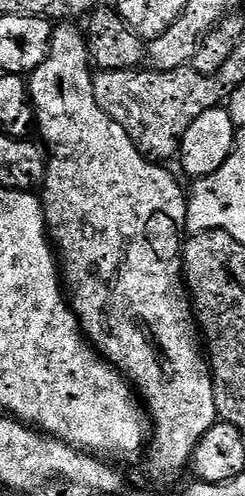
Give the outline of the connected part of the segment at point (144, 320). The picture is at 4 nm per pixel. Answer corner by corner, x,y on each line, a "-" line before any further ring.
68,21
53,26
52,44
48,50
46,61
42,61
42,65
38,65
38,69
32,72
28,83
28,93
32,96
32,110
36,112
35,126
38,128
38,135
40,131
39,138
48,152
48,172
42,188
44,220
48,222
48,234
58,252
59,262
62,264
62,279
66,284
67,294
70,296
70,306
76,312
76,319
84,330
84,338
96,348
100,358
107,359
132,384
135,394
139,396
146,408
152,434
150,439
152,456
148,459
148,475
152,479
172,479
175,475
182,474
184,467
186,471
192,462
192,454
198,441
202,441
202,437
206,437
206,433
218,421
216,402
214,401
212,368
202,350
202,335
198,330
192,297
189,295
184,281
184,257
180,227
182,231
182,225
188,222
188,195
185,188
184,191
180,188
179,181
164,168
167,166
147,159
136,148
134,141
126,133
126,129
122,129
122,125
118,125
118,121
111,119
102,109
102,105
98,105
98,101
94,97
93,78
94,71
90,66
85,32
81,28
79,31
76,25

